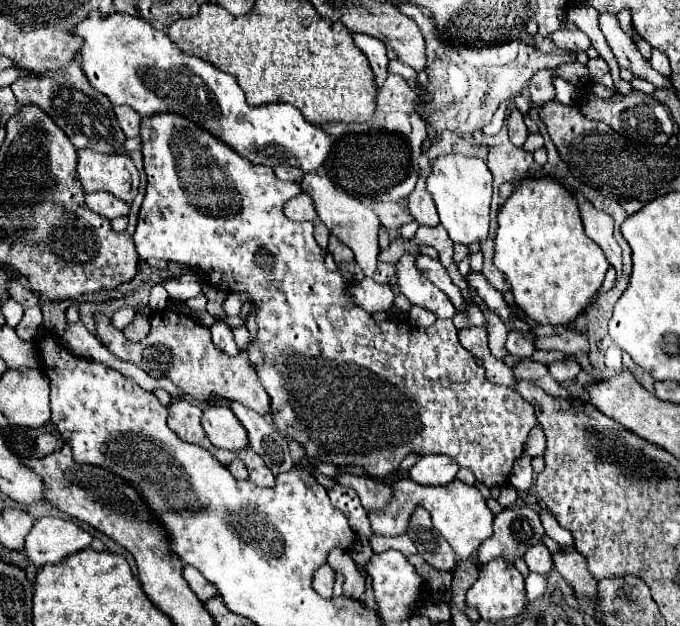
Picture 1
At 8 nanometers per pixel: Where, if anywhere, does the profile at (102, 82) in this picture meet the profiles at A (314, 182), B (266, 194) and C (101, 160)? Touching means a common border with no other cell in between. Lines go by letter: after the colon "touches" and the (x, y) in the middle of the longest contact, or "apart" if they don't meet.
A: touches (313, 170)
B: touches (211, 135)
C: apart

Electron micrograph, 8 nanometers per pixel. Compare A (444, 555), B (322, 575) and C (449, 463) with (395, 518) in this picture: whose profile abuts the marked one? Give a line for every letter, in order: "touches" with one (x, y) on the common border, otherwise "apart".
A: touches (433, 525)
B: apart
C: touches (427, 484)

